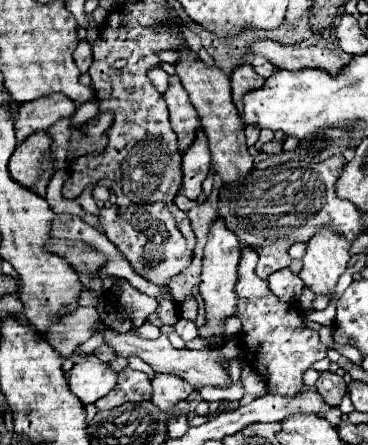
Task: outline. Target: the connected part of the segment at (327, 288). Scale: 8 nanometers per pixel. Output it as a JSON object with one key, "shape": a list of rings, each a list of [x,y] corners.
{"shape":[[[322,228],[306,242],[306,252],[302,256],[300,278],[314,294],[330,294],[334,298],[334,286],[340,274],[346,270],[350,260],[350,240],[332,232],[332,228]]]}

